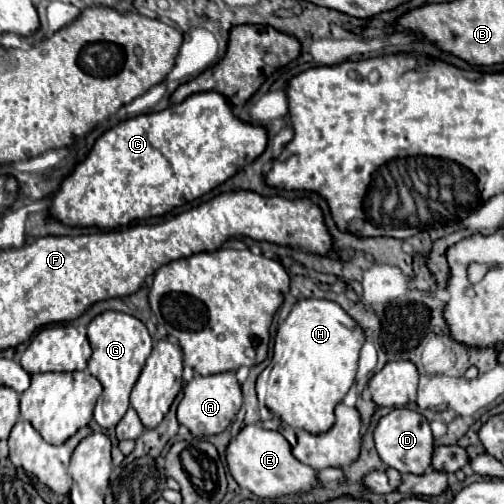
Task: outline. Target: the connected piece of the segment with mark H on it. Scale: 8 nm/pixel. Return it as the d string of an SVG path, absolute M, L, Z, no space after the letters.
M327 299L297 301L275 335L267 407L289 427L299 427L315 435L331 429L335 423L335 405L341 403L355 383L363 341L363 329L337 303Z

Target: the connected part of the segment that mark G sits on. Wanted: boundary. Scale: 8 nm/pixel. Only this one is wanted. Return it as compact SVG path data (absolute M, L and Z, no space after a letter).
M105 311L105 313L97 315L87 325L87 339L93 347L93 355L89 359L87 369L103 385L103 393L97 399L93 415L95 415L95 421L103 429L109 429L121 421L121 417L125 415L125 411L129 407L131 389L137 383L141 369L145 365L145 359L151 353L153 339L151 339L147 327L137 317L121 313L121 311Z

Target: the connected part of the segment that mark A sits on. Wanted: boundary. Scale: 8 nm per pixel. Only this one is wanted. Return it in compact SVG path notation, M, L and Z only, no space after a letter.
M233 371L227 373L217 373L209 377L193 377L185 389L183 389L183 399L177 407L177 421L185 425L195 437L209 437L225 431L235 417L235 413L241 407L241 385L237 383L237 377Z

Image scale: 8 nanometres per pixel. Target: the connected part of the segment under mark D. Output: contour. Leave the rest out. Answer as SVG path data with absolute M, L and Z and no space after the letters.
M393 409L385 417L381 417L377 429L375 429L375 447L381 457L381 461L387 467L397 469L399 473L425 473L431 465L431 455L435 449L435 441L429 429L429 421L411 409Z

